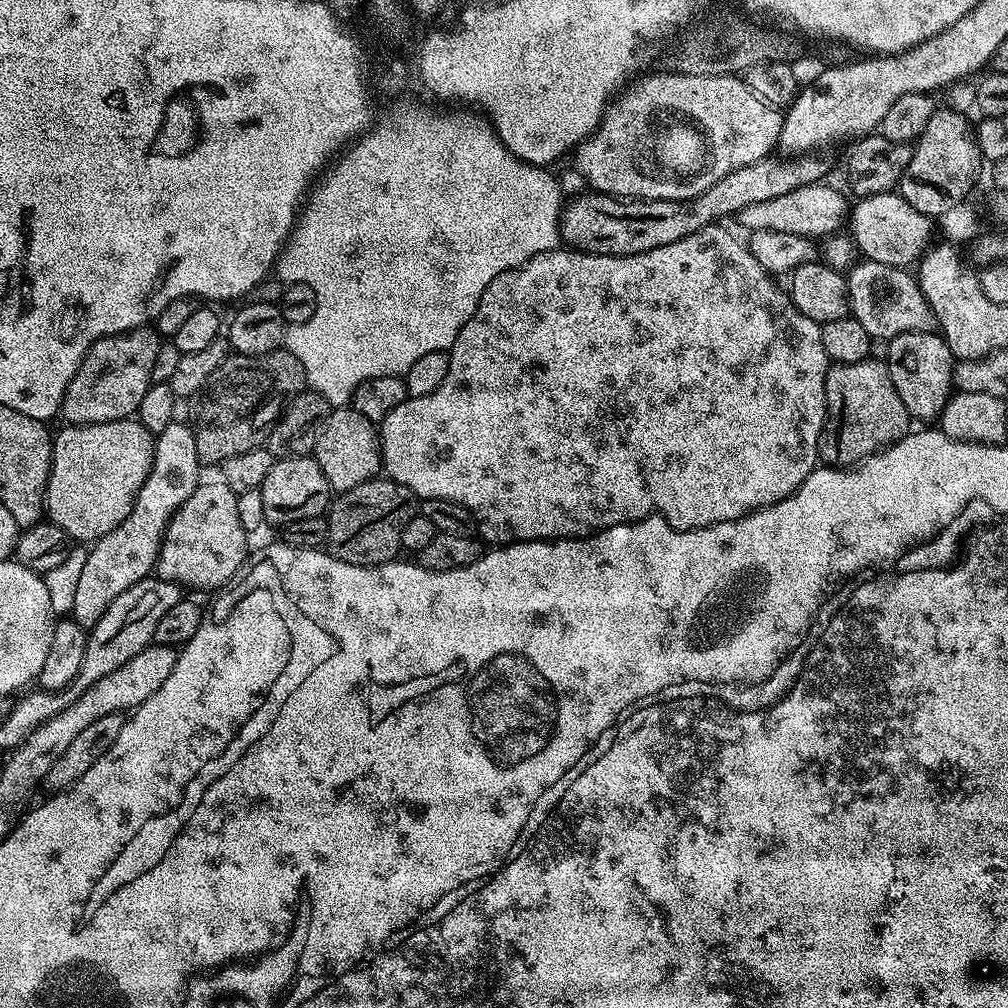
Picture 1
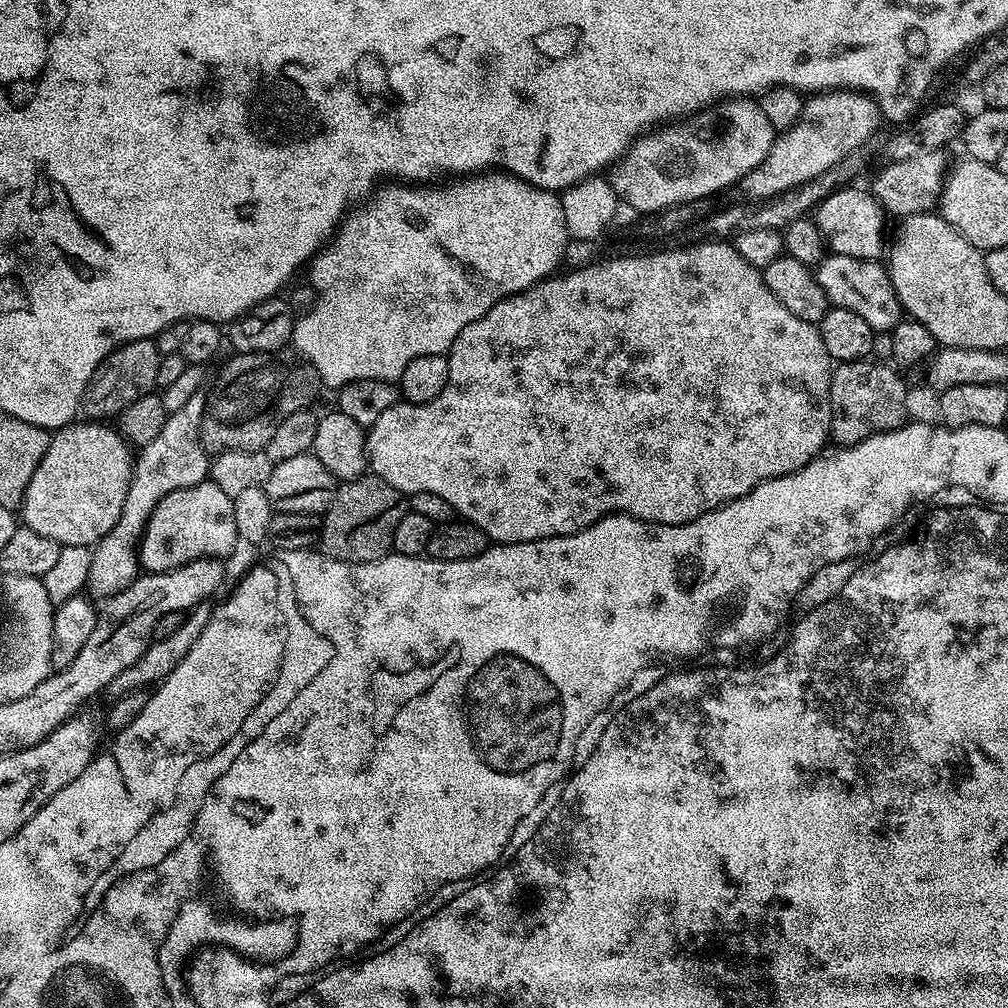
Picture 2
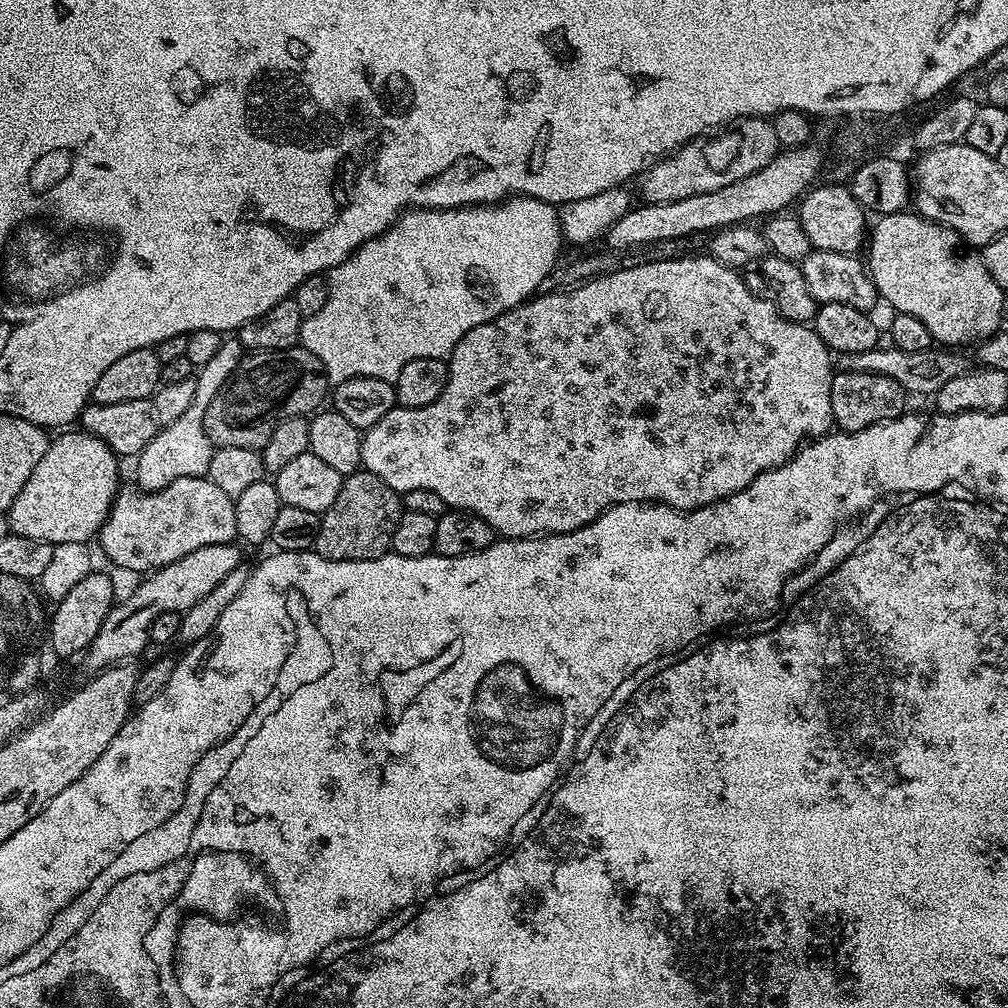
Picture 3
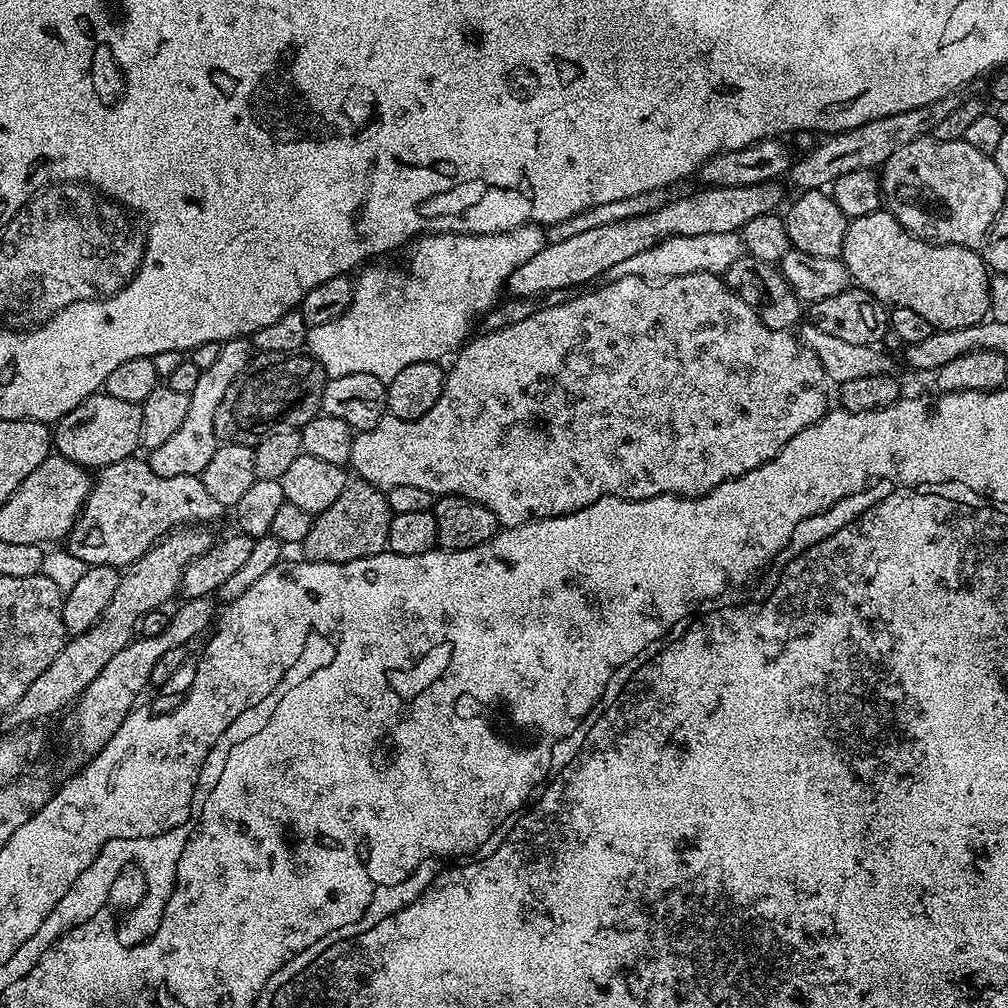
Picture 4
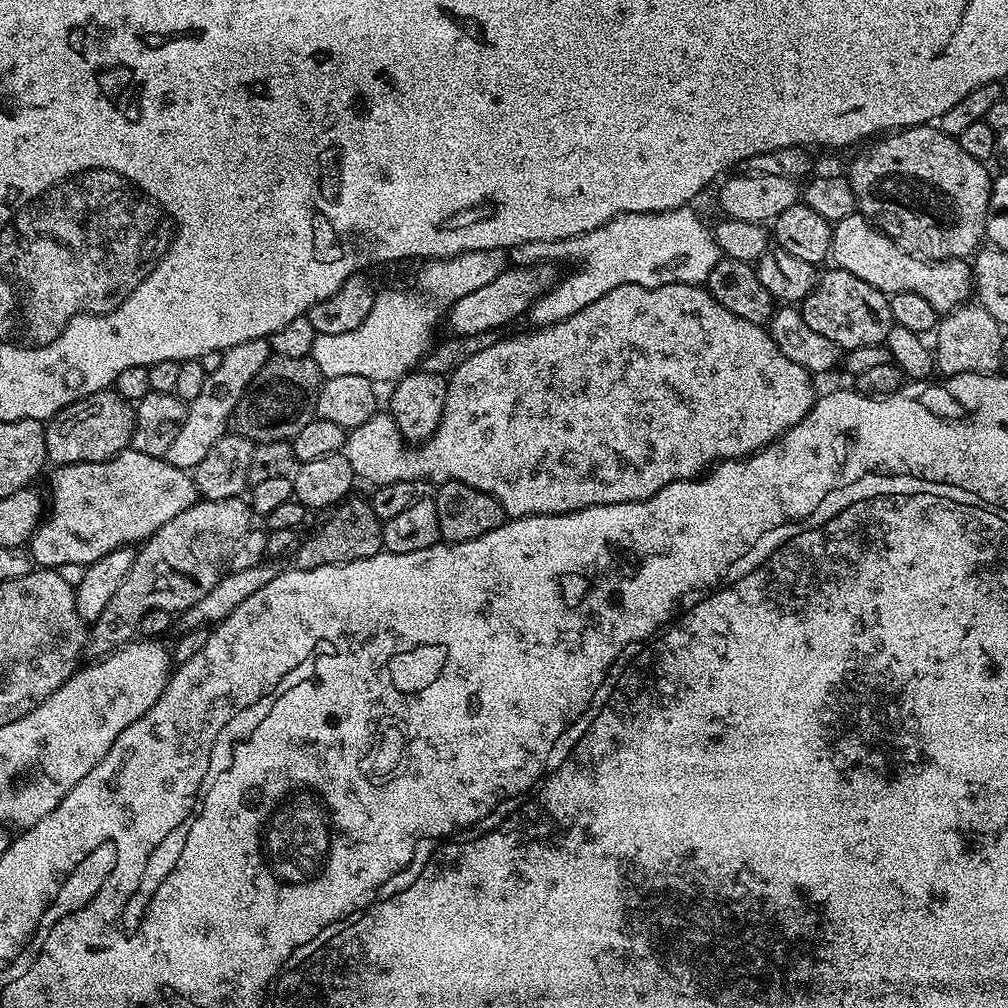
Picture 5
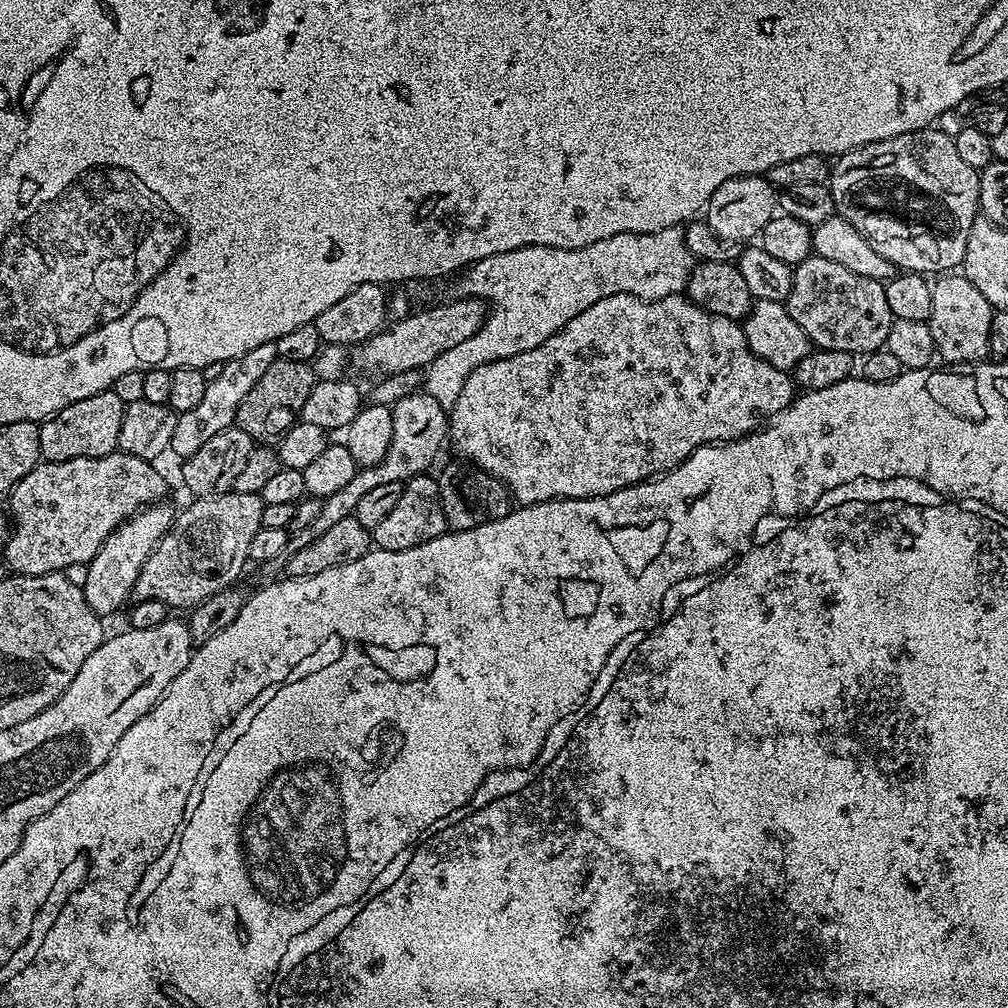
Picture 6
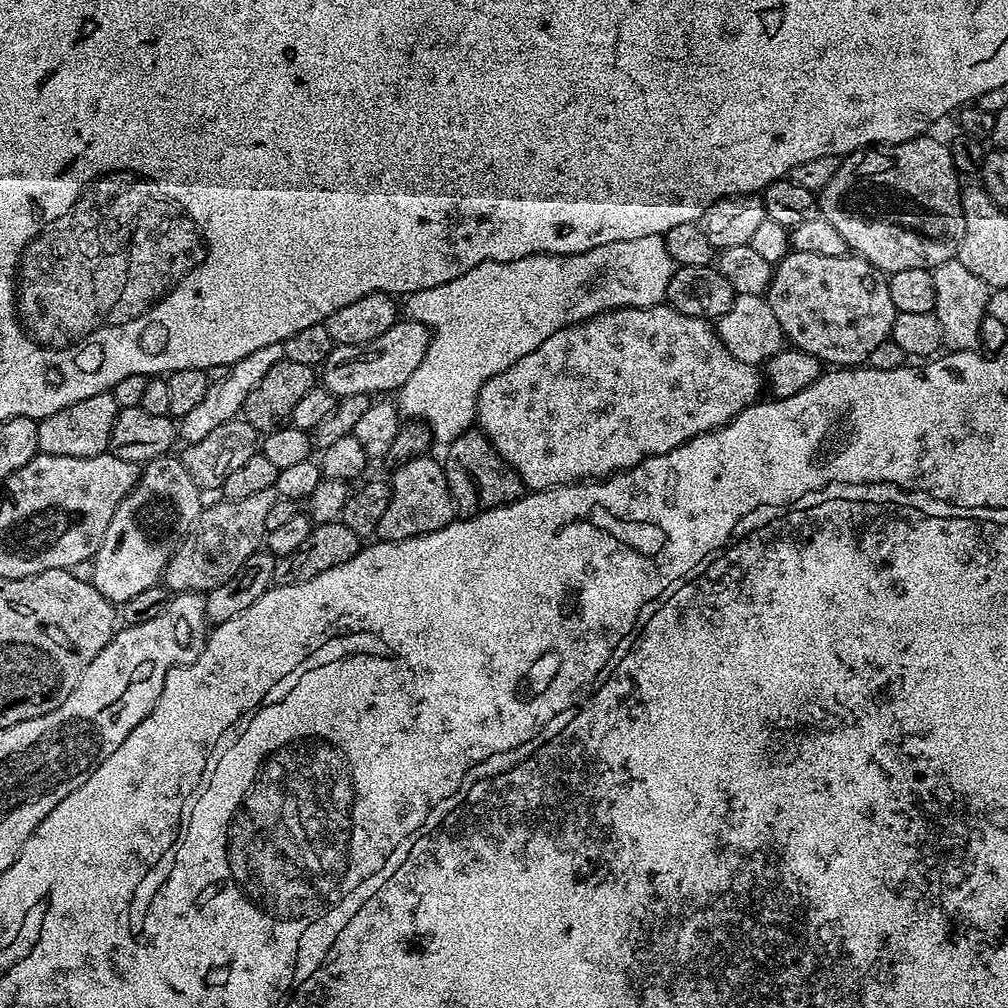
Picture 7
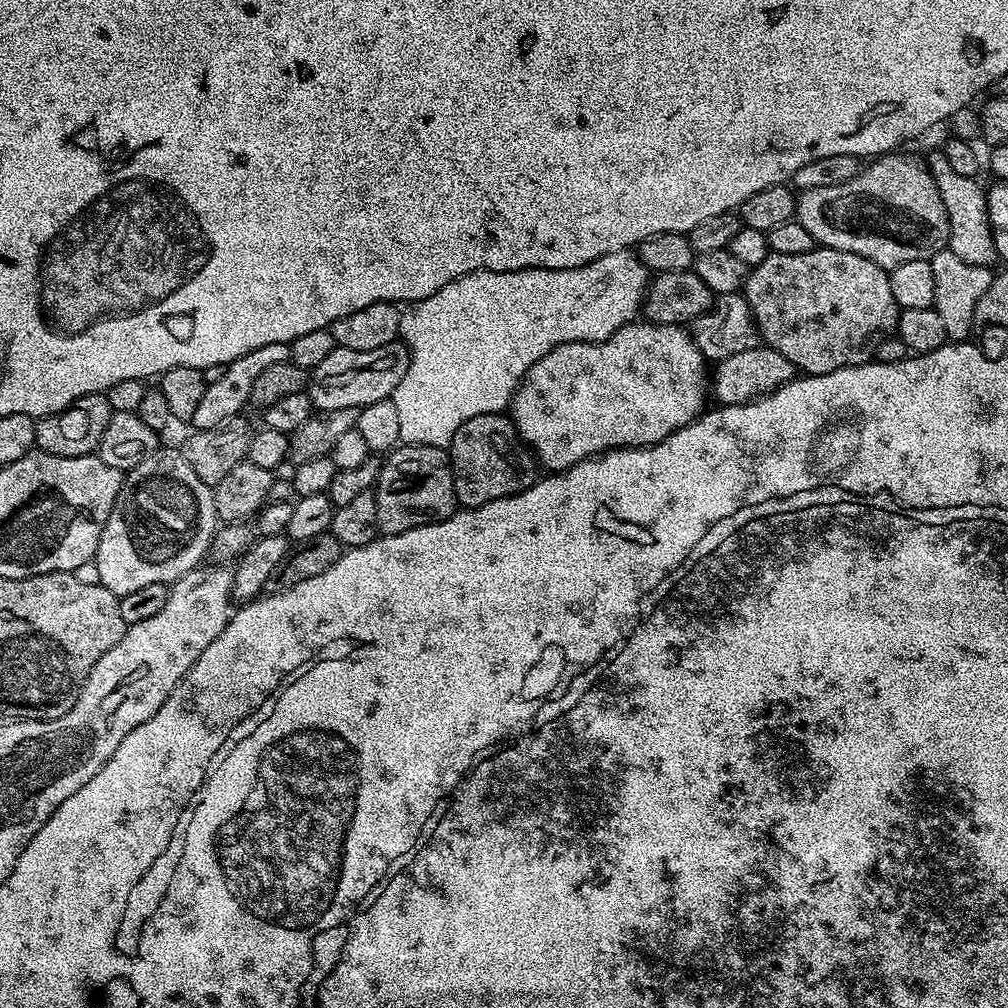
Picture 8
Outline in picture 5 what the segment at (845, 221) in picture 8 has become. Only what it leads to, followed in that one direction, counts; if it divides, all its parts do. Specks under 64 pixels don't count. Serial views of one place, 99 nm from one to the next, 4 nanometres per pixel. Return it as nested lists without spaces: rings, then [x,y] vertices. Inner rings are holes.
[[[932,124],[901,128],[873,139],[868,146],[853,158],[846,171],[860,215],[887,234],[899,248],[916,253],[921,260],[962,260],[981,247],[994,179],[993,173],[988,173],[987,163],[970,158],[957,137],[946,135]]]

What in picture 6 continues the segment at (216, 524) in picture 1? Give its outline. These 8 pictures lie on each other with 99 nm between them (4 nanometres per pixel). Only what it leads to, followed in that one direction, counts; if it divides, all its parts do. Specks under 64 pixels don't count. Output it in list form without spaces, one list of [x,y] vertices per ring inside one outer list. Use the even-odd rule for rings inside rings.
[[[119,450],[98,458],[70,458],[66,462],[41,462],[37,464],[34,470],[30,470],[30,474],[26,474],[26,478],[22,478],[22,482],[18,482],[18,486],[14,486],[11,496],[6,501],[7,507],[12,507],[12,512],[10,511],[8,543],[3,545],[2,556],[3,559],[7,560],[9,569],[21,576],[37,576],[47,572],[63,572],[66,566],[74,566],[75,564],[88,565],[94,558],[94,554],[98,554],[102,542],[106,542],[106,538],[110,538],[110,534],[117,526],[126,522],[129,516],[139,512],[140,509],[165,499],[164,480],[156,473],[156,467],[157,465],[151,460],[134,458],[134,454],[126,454]]]

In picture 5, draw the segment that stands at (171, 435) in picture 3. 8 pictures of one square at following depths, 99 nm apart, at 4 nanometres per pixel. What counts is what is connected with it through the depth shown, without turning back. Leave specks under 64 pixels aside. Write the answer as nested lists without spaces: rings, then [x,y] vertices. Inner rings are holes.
[[[265,338],[238,342],[238,346],[230,346],[223,353],[221,364],[208,374],[198,398],[187,401],[188,413],[182,422],[182,430],[178,430],[166,457],[170,466],[191,470],[198,466],[198,462],[202,462],[202,458],[206,458],[210,446],[214,446],[214,442],[218,442],[218,438],[229,431],[232,408],[238,406],[242,394],[250,386],[250,382],[254,382],[254,374],[258,374],[258,370],[262,370],[262,366],[266,366],[266,362],[274,354],[271,343]]]

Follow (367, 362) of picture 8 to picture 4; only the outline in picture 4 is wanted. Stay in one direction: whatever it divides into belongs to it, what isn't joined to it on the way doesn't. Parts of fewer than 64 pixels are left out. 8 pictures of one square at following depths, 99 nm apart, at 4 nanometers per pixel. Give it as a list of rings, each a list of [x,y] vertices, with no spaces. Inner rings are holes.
[[[776,182],[747,186],[739,184],[733,188],[700,186],[697,192],[680,196],[669,204],[668,201],[661,203],[660,207],[641,216],[610,222],[606,226],[594,226],[590,230],[582,230],[582,234],[574,234],[574,238],[545,243],[544,248],[534,254],[534,258],[524,262],[522,266],[518,266],[518,270],[514,270],[514,274],[510,274],[507,291],[515,297],[543,295],[544,292],[566,287],[579,289],[599,281],[603,272],[611,273],[615,264],[635,260],[638,254],[642,254],[642,250],[648,250],[658,241],[671,236],[739,232],[742,226],[746,226],[746,222],[750,222],[750,218],[758,218],[758,214],[776,212],[779,209],[780,186]]]

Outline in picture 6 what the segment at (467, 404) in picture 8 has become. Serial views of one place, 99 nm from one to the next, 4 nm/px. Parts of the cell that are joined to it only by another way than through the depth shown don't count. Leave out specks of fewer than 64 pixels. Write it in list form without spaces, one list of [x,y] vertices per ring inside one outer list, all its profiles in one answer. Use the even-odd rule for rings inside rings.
[[[680,226],[642,234],[614,234],[614,238],[602,238],[602,242],[581,248],[522,246],[518,250],[490,254],[490,258],[482,258],[463,269],[459,277],[461,280],[456,284],[460,291],[457,293],[461,297],[476,296],[487,303],[489,310],[484,325],[478,334],[466,338],[466,342],[458,342],[458,346],[434,358],[434,362],[424,372],[423,391],[436,398],[446,410],[450,410],[454,402],[458,402],[458,394],[466,378],[470,378],[478,366],[486,366],[486,362],[510,358],[514,354],[534,350],[534,346],[542,346],[542,342],[562,330],[570,318],[578,318],[582,310],[590,310],[590,306],[594,306],[594,302],[602,302],[602,298],[610,298],[614,294],[630,294],[640,300],[661,300],[683,293],[687,289],[693,267],[694,257],[686,246],[684,230]]]

